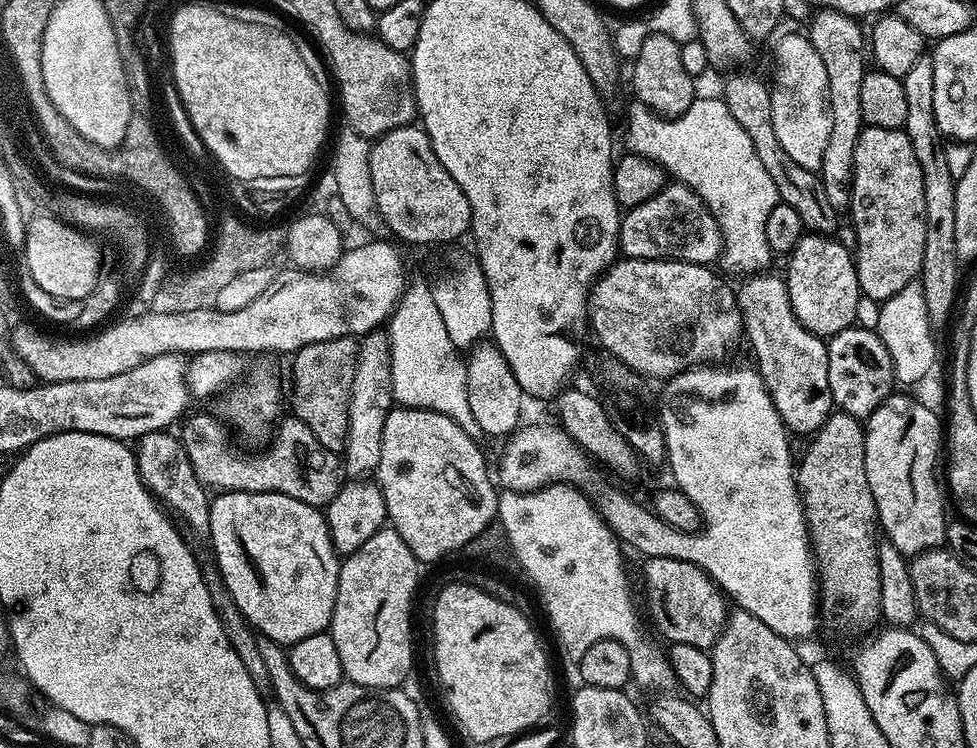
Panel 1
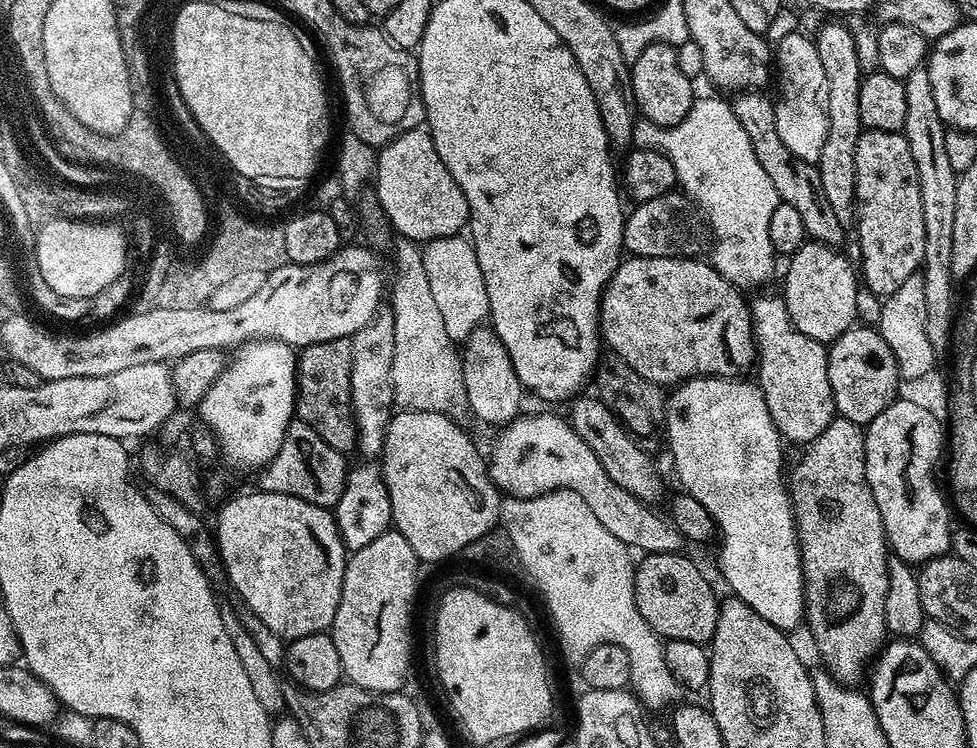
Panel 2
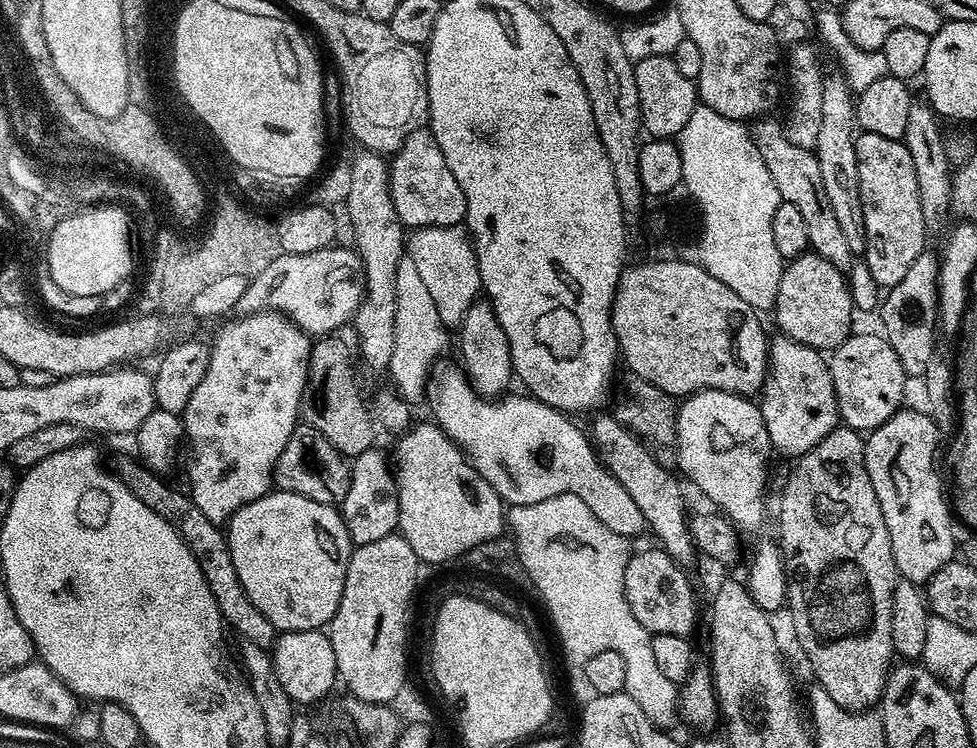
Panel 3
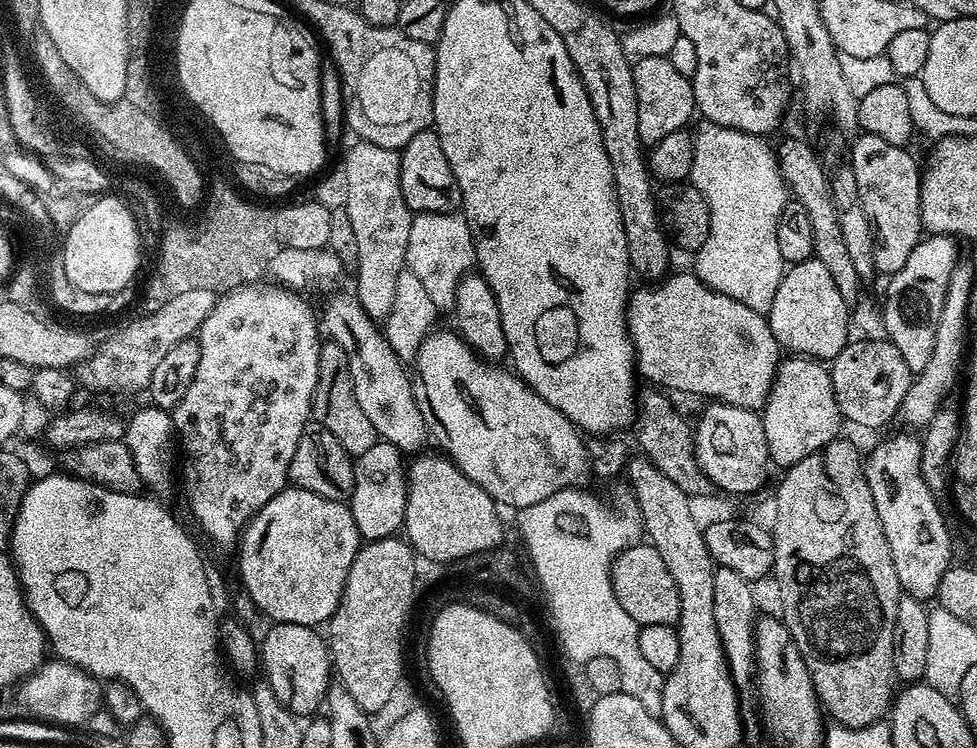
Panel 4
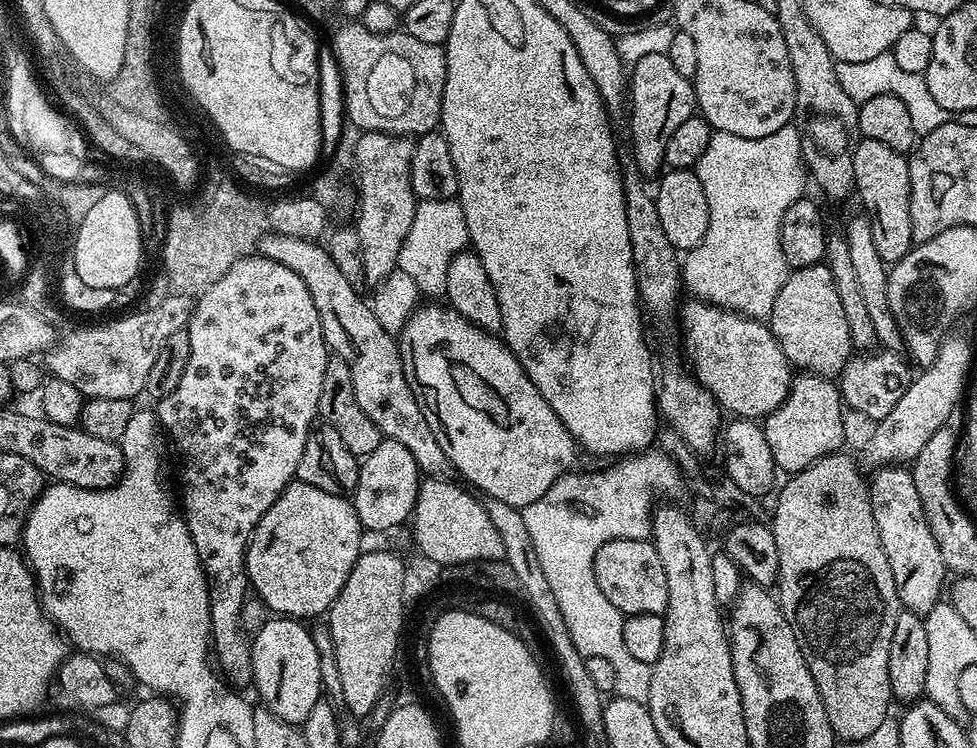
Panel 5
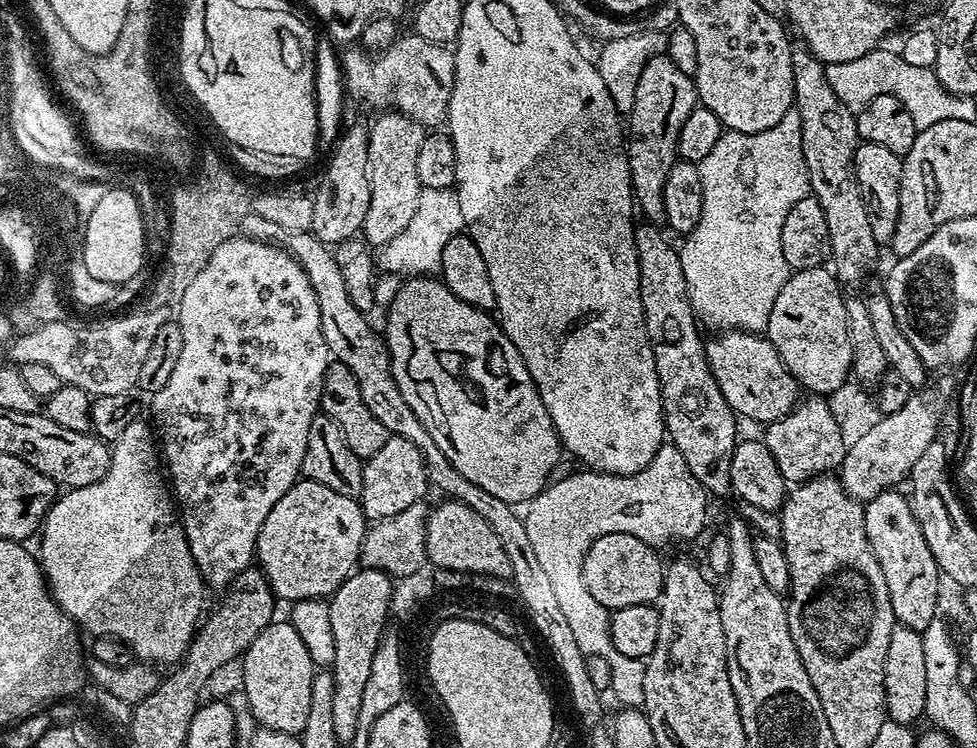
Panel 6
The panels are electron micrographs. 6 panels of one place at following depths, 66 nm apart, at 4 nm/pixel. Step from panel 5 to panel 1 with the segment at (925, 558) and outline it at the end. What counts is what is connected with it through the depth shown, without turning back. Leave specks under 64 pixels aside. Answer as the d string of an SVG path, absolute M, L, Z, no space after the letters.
M893 394L887 396L882 402L882 406L878 406L878 410L874 410L874 414L870 414L866 418L864 424L864 457L866 458L866 482L870 482L870 494L874 494L874 502L876 503L876 519L878 521L878 528L881 533L886 535L887 543L893 544L895 548L905 558L911 558L917 556L919 552L929 552L932 548L941 547L945 543L948 534L948 525L950 523L950 516L944 513L944 496L942 491L942 484L936 481L936 455L942 452L942 420L937 413L932 412L925 406L922 406L921 402L918 402L911 396L911 394Z

